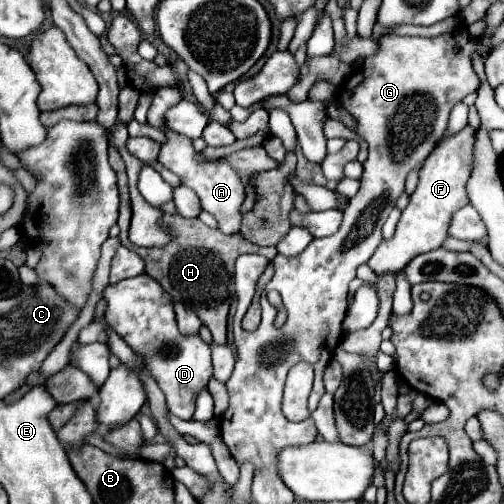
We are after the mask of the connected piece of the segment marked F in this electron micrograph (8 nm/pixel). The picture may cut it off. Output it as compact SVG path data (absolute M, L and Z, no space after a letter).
M465 126L459 134L443 140L425 160L425 166L419 174L419 184L415 192L411 194L411 200L407 208L403 210L397 230L393 238L381 240L373 256L369 258L367 266L375 274L397 274L413 256L419 256L421 252L431 252L443 244L447 238L447 228L449 228L449 216L457 210L469 204L469 196L465 190L465 184L471 174L471 150L473 150L473 134L469 126Z

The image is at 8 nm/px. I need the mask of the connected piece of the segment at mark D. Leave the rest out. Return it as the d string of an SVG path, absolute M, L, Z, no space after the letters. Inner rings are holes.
M149 274L109 284L103 292L107 302L105 320L107 324L139 354L145 358L147 372L157 380L159 388L167 398L171 414L191 420L195 412L195 398L207 388L213 376L211 348L199 336L183 336L177 330L173 302L157 280Z

